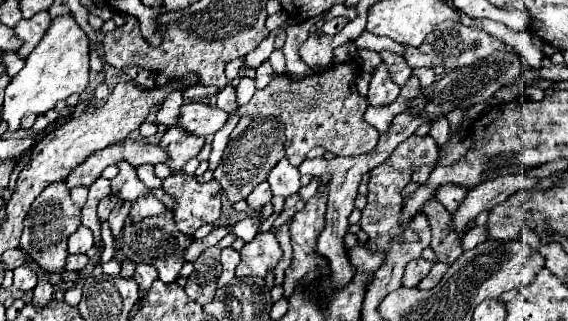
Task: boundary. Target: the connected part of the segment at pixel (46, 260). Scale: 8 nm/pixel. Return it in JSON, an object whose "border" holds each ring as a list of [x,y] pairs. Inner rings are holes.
{"border":[[[58,182],[56,186],[48,186],[40,194],[40,198],[36,198],[36,202],[32,204],[32,212],[28,214],[26,228],[20,238],[20,248],[26,250],[42,270],[64,272],[64,262],[68,256],[66,242],[68,242],[68,236],[80,226],[80,212],[82,208],[78,208],[72,202],[70,190],[64,182]]]}

